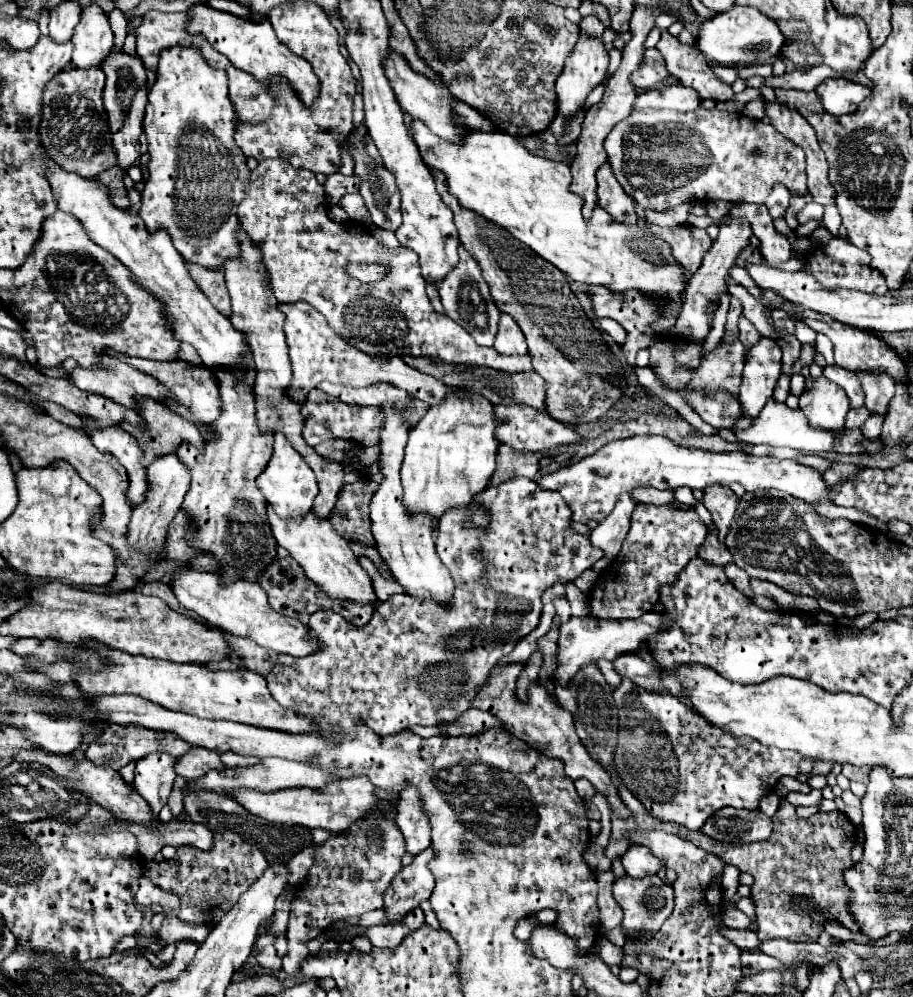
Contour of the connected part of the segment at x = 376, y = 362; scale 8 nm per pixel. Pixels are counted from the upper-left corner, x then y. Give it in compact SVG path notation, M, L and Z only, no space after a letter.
M306 302L280 304L280 310L286 314L284 334L286 334L286 342L288 342L288 350L290 350L288 356L290 356L292 370L294 370L290 396L298 402L304 402L306 394L310 390L314 390L324 380L328 380L332 384L352 386L352 388L364 388L370 384L386 382L386 384L392 384L392 386L398 386L406 392L410 392L414 398L418 398L430 406L442 402L442 398L446 398L446 394L456 392L452 386L442 384L434 376L428 376L424 372L418 372L416 368L410 368L400 358L370 358L368 354L362 354L362 350L354 350L354 346L350 346L344 338L340 338L328 326L326 318L322 318L322 314L318 314L318 310L314 310Z

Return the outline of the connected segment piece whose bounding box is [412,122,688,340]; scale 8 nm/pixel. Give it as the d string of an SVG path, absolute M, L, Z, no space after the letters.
M414 122L412 128L422 160L446 174L450 192L464 208L500 224L576 282L606 286L616 294L638 290L658 300L660 316L654 322L656 336L678 340L678 334L670 334L670 330L678 320L688 278L684 268L676 262L670 244L648 232L644 220L640 220L638 226L622 226L598 204L590 220L584 220L584 200L570 192L570 164L536 156L528 152L518 138L504 132L468 132L458 146L434 136L422 122Z

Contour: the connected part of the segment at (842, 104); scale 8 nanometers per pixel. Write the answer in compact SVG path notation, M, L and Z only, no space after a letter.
M842 78L824 80L816 88L816 92L822 98L824 110L834 114L834 116L854 114L858 110L858 104L870 96L870 88L868 86L854 84L854 82L842 80Z

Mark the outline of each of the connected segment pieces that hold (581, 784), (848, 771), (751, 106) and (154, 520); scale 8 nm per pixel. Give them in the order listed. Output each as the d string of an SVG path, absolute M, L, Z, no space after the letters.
M584 778L576 780L576 790L578 790L578 796L582 796L582 798L584 798L584 802L590 802L590 800L592 800L592 796L594 796L592 784L590 784L588 780L584 780Z
M844 764L842 766L842 774L850 780L858 780L858 782L868 782L868 774L870 774L870 768L868 766L850 766L850 764Z
M761 99L750 101L743 110L743 114L752 119L762 119L765 116L764 102Z
M172 454L172 456L158 458L148 468L148 480L150 480L150 490L148 490L146 502L140 504L132 512L128 542L132 546L138 546L138 550L150 550L150 546L154 546L154 550L162 550L164 542L166 542L166 536L168 536L168 524L172 522L176 512L180 510L180 504L186 496L186 490L190 488L190 472L178 460L178 456Z

